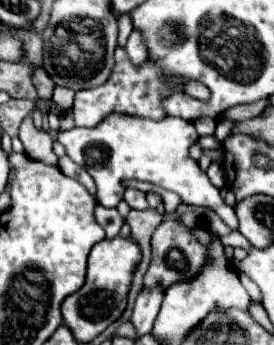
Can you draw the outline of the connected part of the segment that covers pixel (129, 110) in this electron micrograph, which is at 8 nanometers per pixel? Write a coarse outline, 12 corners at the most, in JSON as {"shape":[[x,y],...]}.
{"shape":[[117,47],[109,79],[75,93],[77,127],[107,115],[163,119],[173,87]]}

